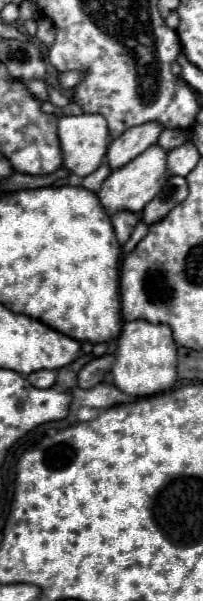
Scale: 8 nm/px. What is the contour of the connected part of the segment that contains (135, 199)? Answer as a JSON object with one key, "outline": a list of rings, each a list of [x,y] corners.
{"outline":[[[153,144],[137,158],[133,158],[129,164],[113,170],[111,176],[103,182],[97,196],[109,214],[115,214],[119,210],[141,212],[145,204],[151,202],[161,192],[165,182],[167,182],[167,150],[163,150],[159,144]]]}

